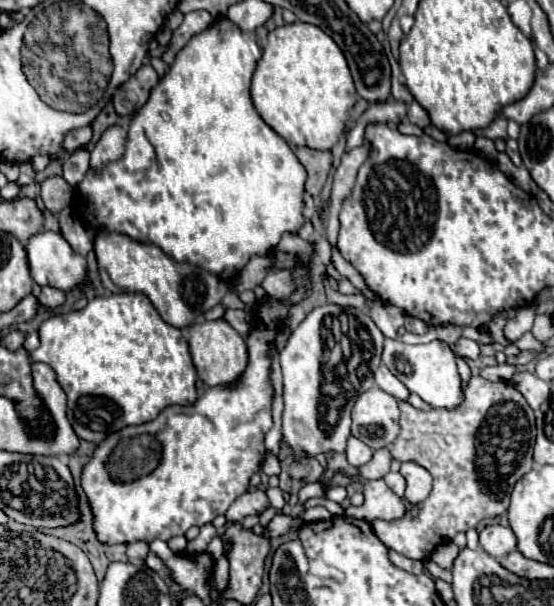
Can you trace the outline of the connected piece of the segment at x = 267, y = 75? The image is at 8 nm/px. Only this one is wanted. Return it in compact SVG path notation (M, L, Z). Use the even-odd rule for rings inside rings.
M294 21L286 23L282 27L276 27L268 33L268 41L262 47L262 57L256 63L254 75L252 75L252 103L260 117L288 143L296 147L312 147L312 149L332 149L338 141L338 137L344 133L344 125L348 119L348 111L356 103L354 95L354 83L352 75L346 63L344 53L334 43L332 37L328 37L320 27Z

